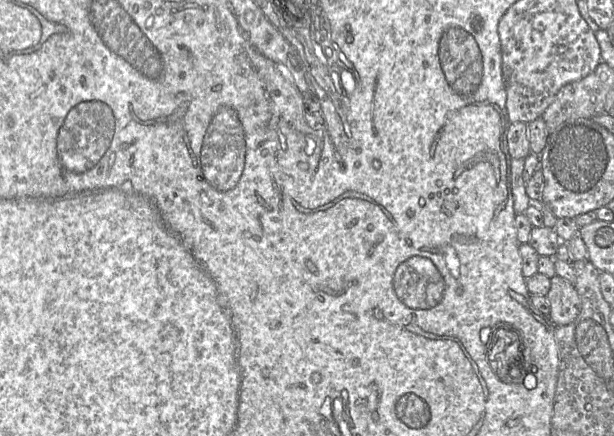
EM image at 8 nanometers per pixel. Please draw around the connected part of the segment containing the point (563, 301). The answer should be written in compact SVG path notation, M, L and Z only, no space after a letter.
M558 275L551 278L546 298L550 305L549 320L555 326L572 323L580 313L581 300L577 290L568 280Z

